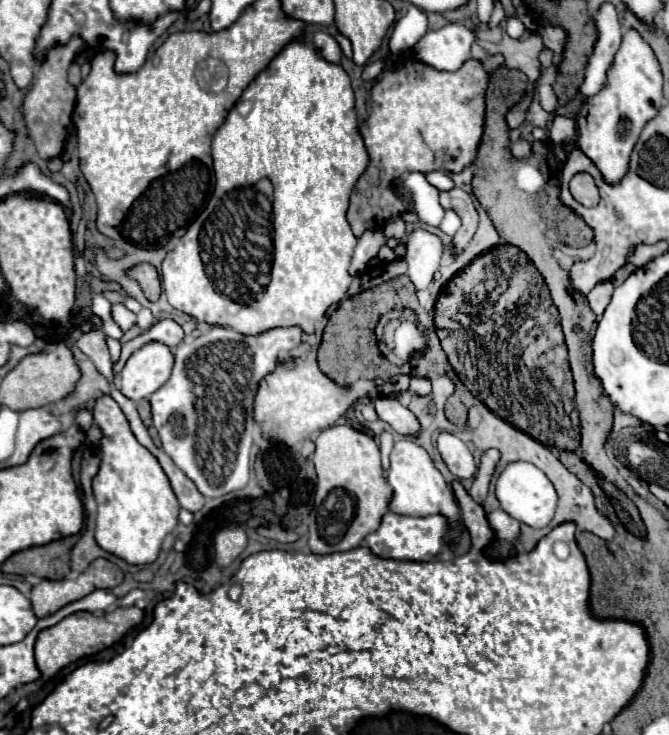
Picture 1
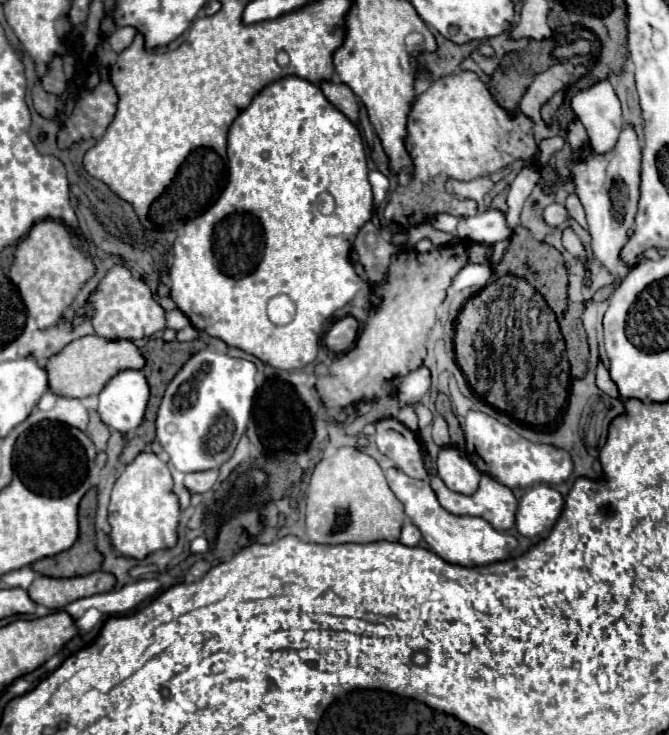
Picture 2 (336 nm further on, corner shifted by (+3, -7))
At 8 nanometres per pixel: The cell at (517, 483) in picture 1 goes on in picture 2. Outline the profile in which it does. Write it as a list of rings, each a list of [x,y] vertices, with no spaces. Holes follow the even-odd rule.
[[[533,486],[525,490],[517,506],[517,530],[533,538],[551,530],[563,510],[563,496],[553,486]]]

